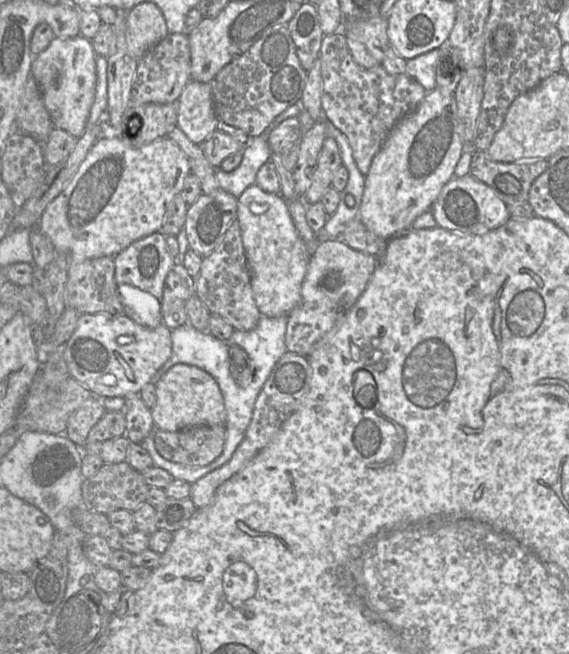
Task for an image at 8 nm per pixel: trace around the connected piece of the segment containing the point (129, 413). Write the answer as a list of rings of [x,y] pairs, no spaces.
[[[139,394],[125,397],[123,414],[126,419],[126,437],[130,442],[141,444],[155,429],[151,410],[144,404]]]

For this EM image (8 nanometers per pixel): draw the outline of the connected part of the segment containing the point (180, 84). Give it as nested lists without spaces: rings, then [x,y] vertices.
[[[188,32],[168,34],[138,61],[131,89],[131,104],[176,103],[191,80],[191,57]]]

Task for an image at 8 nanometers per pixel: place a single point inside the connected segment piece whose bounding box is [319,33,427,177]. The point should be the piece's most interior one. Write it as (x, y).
(364, 104)

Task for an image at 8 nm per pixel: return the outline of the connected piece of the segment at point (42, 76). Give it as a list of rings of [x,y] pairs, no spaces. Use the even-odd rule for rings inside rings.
[[[82,35],[59,39],[54,37],[49,46],[33,58],[31,75],[39,85],[43,103],[51,117],[54,128],[80,138],[86,128],[95,99],[97,72],[96,53],[92,40]]]

